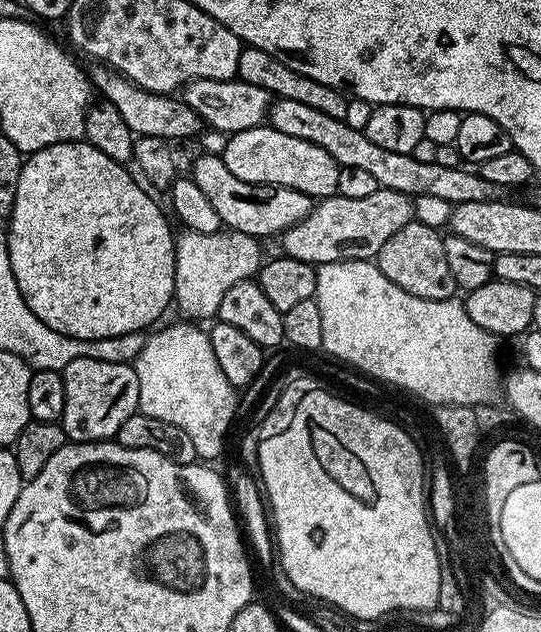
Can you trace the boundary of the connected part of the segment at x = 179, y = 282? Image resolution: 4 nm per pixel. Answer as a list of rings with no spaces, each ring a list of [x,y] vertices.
[[[223,229],[216,233],[196,233],[195,231],[183,230],[177,236],[174,245],[174,297],[173,302],[183,311],[185,318],[190,321],[202,321],[198,319],[213,320],[220,309],[220,301],[224,301],[224,293],[232,289],[245,279],[254,279],[258,268],[264,262],[262,247],[253,235],[245,235],[239,231]]]

